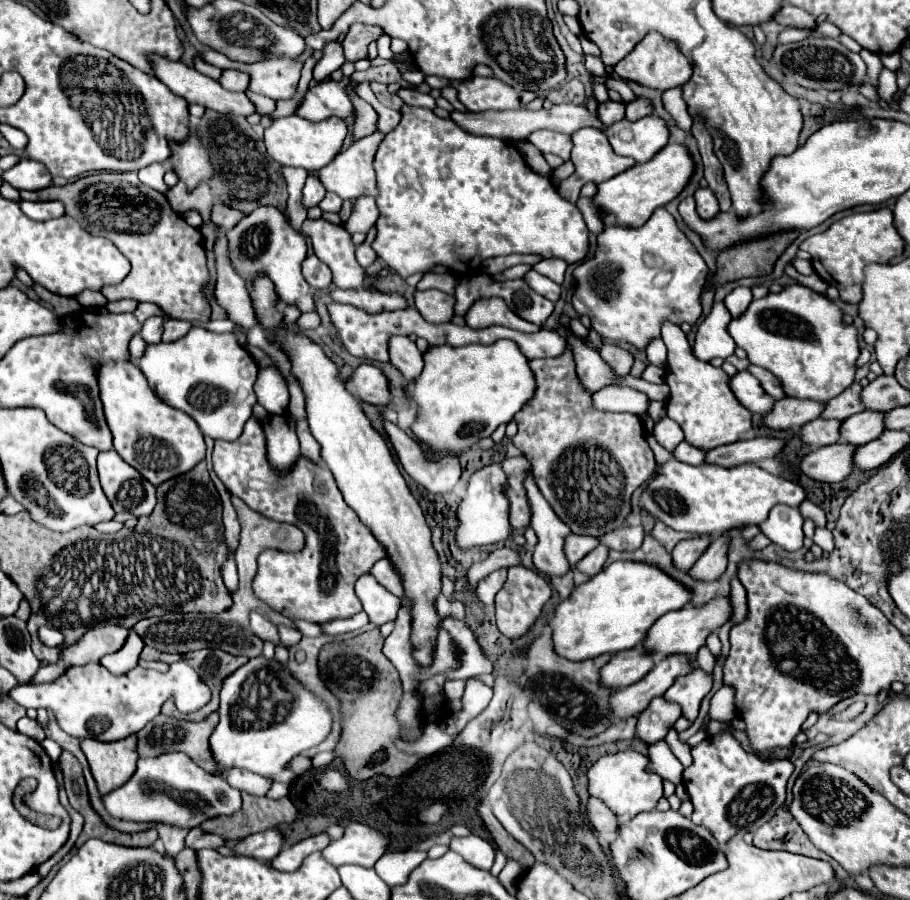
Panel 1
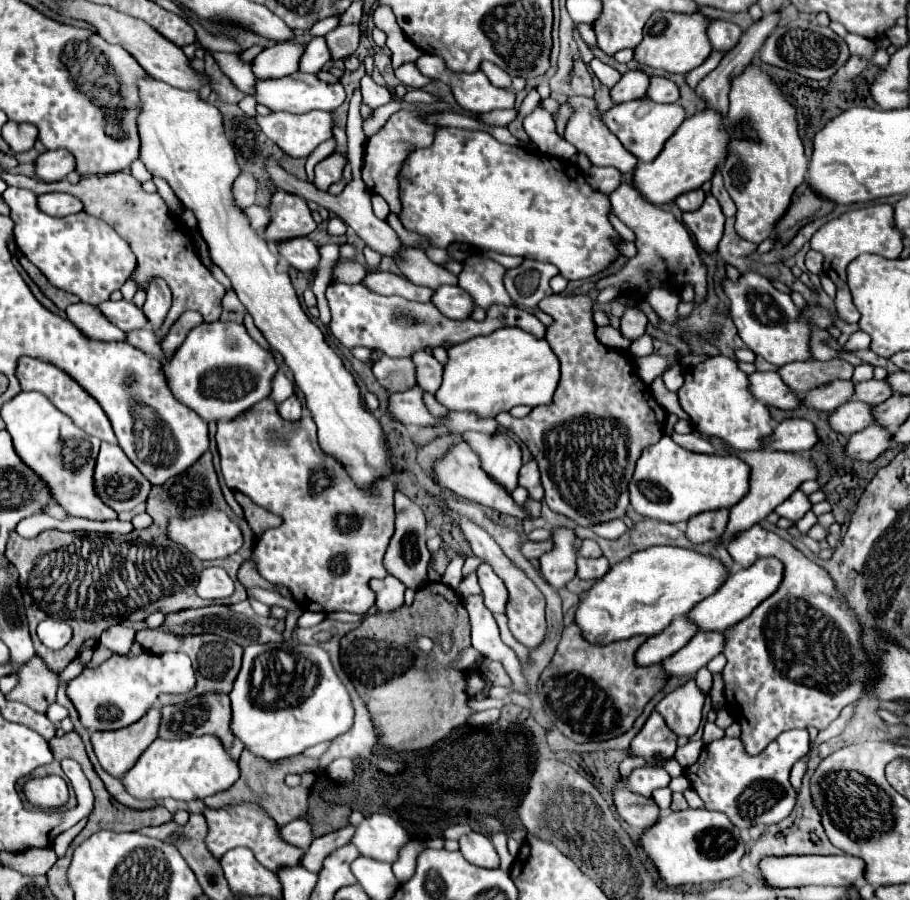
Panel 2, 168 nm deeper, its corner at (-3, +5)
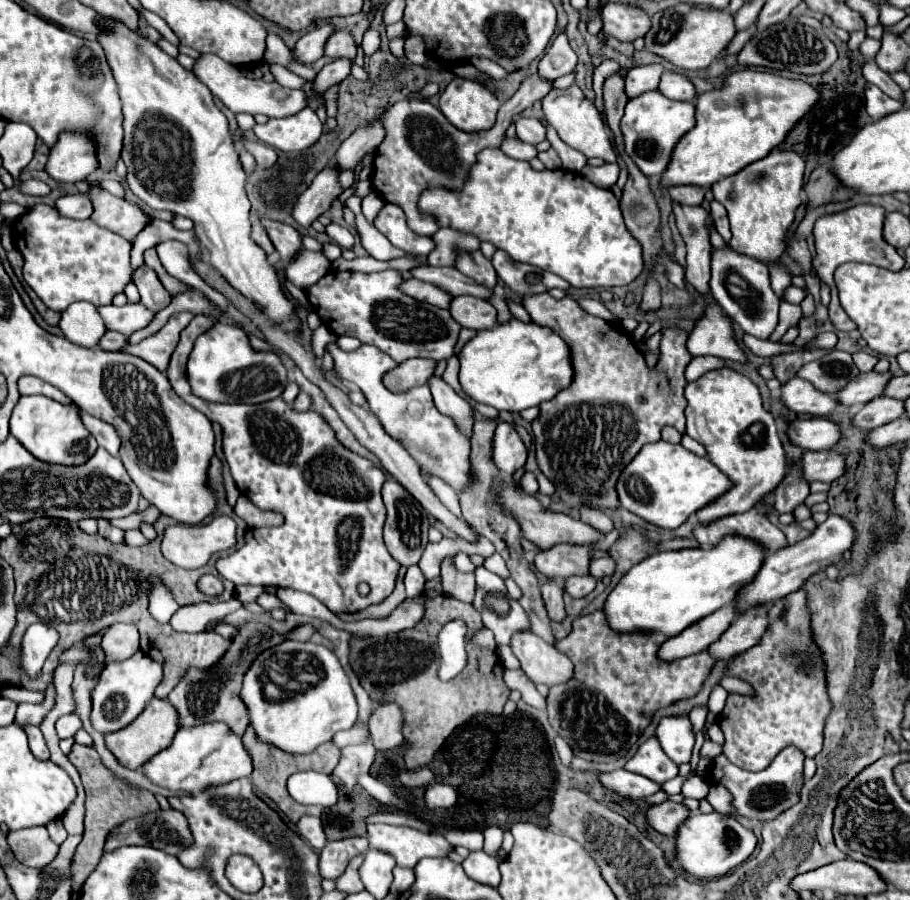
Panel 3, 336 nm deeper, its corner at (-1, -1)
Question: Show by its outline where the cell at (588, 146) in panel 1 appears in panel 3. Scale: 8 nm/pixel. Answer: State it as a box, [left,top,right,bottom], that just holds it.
[543,85,617,163]

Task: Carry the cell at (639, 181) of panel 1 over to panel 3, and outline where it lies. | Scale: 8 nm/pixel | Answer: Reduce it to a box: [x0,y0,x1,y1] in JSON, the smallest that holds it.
[663,69,819,189]

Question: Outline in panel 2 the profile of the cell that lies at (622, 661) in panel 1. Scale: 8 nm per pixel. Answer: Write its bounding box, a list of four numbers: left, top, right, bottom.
[635,615,695,667]

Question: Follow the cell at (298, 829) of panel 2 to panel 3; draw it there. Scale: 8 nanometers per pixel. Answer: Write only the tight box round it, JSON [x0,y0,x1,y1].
[297,815,327,851]

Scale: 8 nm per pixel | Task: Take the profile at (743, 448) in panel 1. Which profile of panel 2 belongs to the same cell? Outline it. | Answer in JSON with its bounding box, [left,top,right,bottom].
[765,419,817,453]

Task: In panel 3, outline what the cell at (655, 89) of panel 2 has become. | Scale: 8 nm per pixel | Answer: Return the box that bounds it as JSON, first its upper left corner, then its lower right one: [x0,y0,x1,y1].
[659,71,695,101]

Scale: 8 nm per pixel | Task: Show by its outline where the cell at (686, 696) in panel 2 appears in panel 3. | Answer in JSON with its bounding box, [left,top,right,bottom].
[655,715,695,765]

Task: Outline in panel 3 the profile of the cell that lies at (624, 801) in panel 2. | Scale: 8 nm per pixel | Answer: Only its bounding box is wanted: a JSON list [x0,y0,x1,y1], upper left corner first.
[647,801,691,835]

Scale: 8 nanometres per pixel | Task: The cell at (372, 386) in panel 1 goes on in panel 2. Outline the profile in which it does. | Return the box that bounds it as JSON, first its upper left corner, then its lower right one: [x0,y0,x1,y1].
[373,355,417,393]

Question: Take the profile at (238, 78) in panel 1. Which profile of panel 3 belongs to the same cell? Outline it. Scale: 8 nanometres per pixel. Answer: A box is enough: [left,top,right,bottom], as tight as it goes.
[293,23,335,63]

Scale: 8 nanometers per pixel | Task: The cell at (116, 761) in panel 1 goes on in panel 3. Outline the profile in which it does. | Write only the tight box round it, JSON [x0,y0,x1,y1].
[105,697,179,769]

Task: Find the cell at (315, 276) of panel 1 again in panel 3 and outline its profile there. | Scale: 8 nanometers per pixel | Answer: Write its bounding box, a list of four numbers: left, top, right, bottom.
[261,219,301,259]

